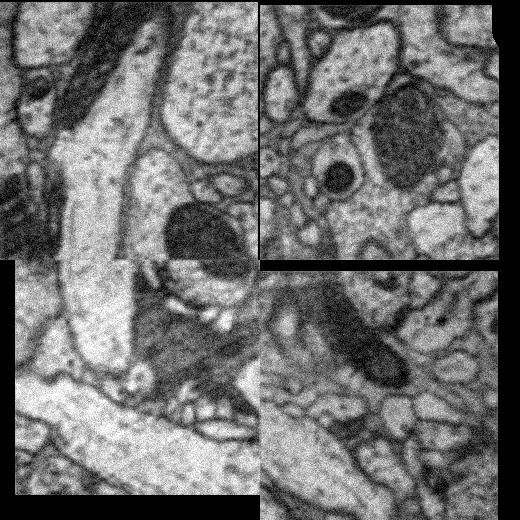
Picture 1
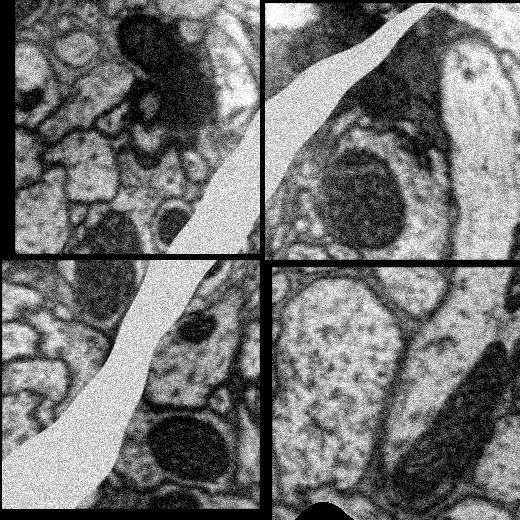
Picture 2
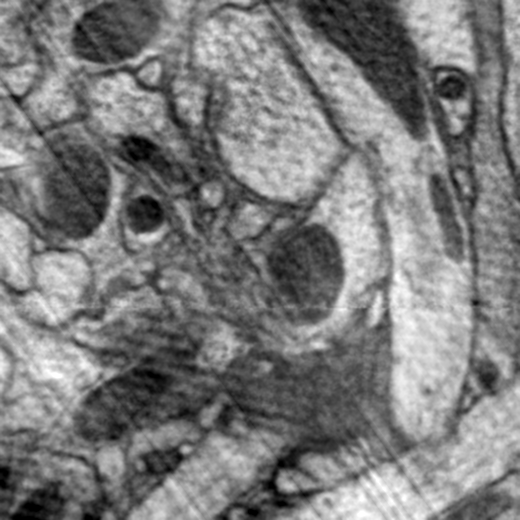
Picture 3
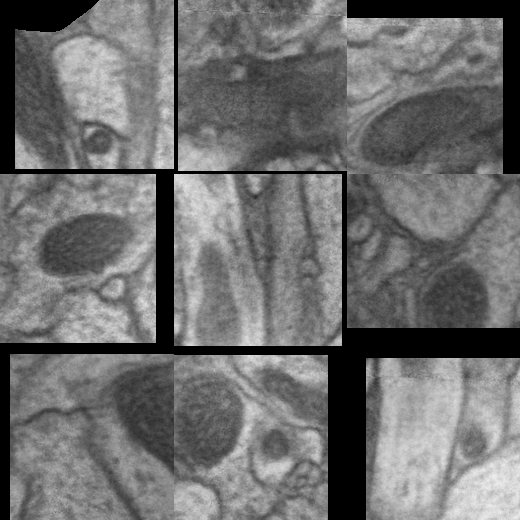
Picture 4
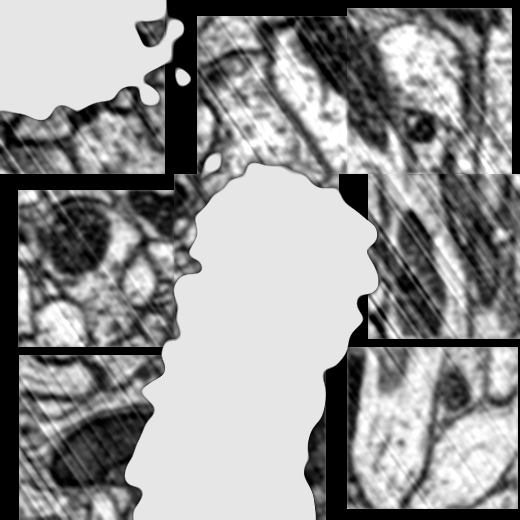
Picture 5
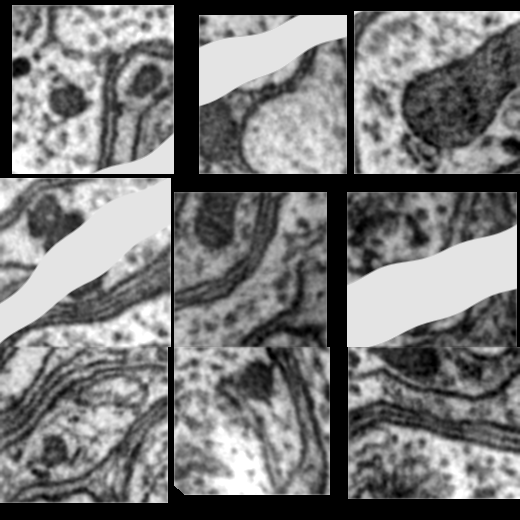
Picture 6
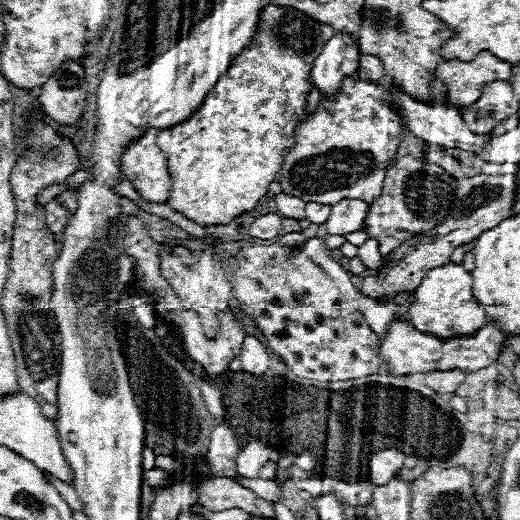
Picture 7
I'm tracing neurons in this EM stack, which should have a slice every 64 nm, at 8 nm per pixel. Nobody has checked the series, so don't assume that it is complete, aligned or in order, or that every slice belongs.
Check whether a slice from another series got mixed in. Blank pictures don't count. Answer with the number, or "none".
6

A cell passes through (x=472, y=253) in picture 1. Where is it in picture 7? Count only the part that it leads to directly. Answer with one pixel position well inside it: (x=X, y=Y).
(x=444, y=307)

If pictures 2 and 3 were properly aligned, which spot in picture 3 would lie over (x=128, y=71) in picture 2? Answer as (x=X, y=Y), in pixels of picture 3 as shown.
(x=96, y=377)

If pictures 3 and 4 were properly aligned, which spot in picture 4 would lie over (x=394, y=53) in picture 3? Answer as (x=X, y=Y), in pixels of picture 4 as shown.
(x=43, y=107)

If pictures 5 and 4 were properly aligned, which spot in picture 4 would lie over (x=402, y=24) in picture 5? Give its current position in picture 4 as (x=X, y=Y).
(x=79, y=34)

